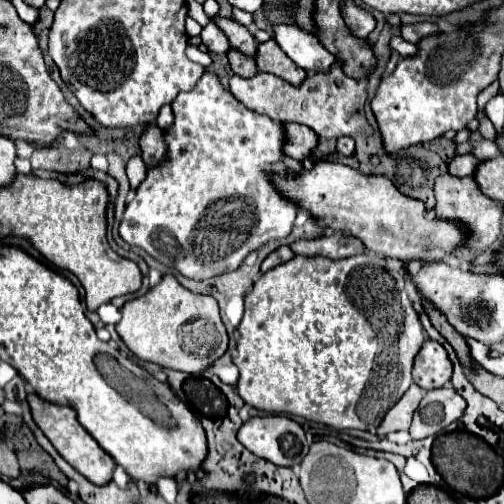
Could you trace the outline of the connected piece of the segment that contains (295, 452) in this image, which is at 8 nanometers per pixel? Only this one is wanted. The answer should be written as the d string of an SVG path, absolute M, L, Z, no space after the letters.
M268 414L268 416L252 416L248 422L242 424L238 430L238 442L252 450L256 456L270 460L278 466L294 466L308 454L308 442L302 426L292 420L290 416L282 414Z

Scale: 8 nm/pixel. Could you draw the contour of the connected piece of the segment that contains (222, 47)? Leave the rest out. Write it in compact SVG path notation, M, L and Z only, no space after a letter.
M210 22L206 28L202 28L200 38L202 38L204 46L208 48L208 52L212 52L212 54L226 54L230 50L230 44L228 44L224 32L214 22Z

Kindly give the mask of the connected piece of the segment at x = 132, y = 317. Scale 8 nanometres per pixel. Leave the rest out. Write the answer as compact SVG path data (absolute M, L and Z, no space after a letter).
M166 274L144 296L128 300L120 312L122 320L116 324L116 332L140 360L186 374L200 374L228 348L228 334L218 312L218 302L212 296L184 288L172 274Z

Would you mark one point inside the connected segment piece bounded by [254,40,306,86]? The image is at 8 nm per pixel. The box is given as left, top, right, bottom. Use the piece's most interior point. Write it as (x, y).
(269, 58)

